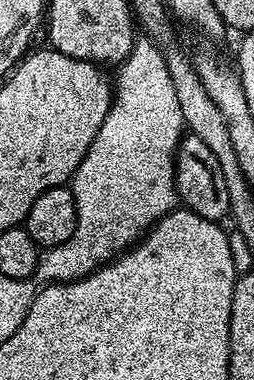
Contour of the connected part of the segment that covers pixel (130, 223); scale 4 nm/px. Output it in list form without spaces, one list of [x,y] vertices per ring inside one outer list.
[[[137,39],[130,54],[119,65],[118,71],[120,73],[114,76],[114,95],[110,110],[94,142],[88,147],[86,158],[82,158],[70,181],[76,203],[74,234],[70,234],[66,242],[41,251],[34,277],[37,285],[53,282],[68,284],[72,280],[86,278],[100,265],[116,259],[131,248],[152,225],[177,207],[176,150],[186,129],[182,110],[178,107],[178,94],[174,94],[170,70],[166,70],[164,55],[151,40]]]

